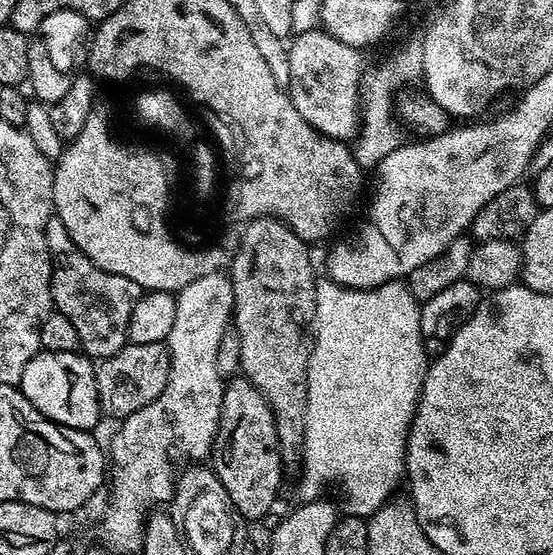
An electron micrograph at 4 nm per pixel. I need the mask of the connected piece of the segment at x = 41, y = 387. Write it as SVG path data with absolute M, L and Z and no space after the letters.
M39 352L26 363L19 389L43 417L66 429L95 430L102 418L93 362L79 352Z

